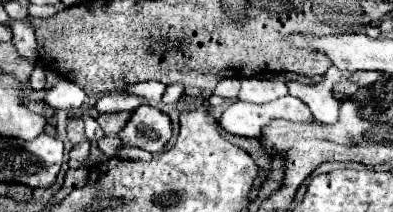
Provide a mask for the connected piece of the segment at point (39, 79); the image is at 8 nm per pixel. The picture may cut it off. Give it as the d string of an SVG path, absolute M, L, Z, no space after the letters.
M36 66L36 68L32 70L30 80L28 80L28 86L30 86L32 90L42 90L42 88L46 88L46 74L44 74L44 68Z

